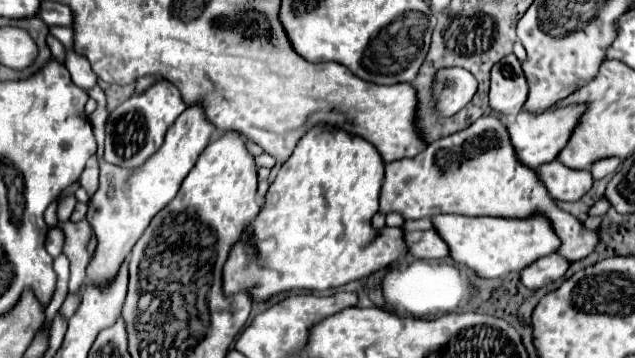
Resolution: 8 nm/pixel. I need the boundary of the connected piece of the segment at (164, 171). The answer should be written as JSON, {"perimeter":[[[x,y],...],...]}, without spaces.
{"perimeter":[[[197,104],[187,106],[185,112],[167,130],[159,152],[153,154],[151,158],[147,158],[137,170],[131,170],[131,172],[127,172],[119,166],[107,164],[103,160],[103,134],[99,136],[97,156],[101,158],[101,178],[99,178],[101,184],[99,184],[99,190],[95,192],[93,204],[89,204],[89,212],[87,212],[87,220],[93,226],[93,232],[97,236],[97,250],[87,266],[85,284],[77,292],[67,294],[67,298],[61,306],[63,316],[71,318],[75,314],[75,310],[79,308],[79,304],[83,300],[85,286],[97,286],[97,288],[105,290],[111,284],[111,280],[117,276],[121,264],[125,262],[127,254],[131,252],[135,242],[141,238],[145,228],[149,226],[151,218],[163,206],[167,206],[167,202],[171,202],[171,198],[175,198],[181,182],[195,166],[199,154],[211,142],[213,134],[215,134],[215,126],[211,122],[207,122],[203,108]]]}

